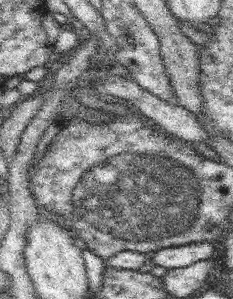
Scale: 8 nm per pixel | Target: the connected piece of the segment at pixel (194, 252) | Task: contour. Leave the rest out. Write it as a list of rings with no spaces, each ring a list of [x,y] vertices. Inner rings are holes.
[[[194,242],[183,246],[172,246],[159,249],[154,254],[152,261],[167,270],[173,268],[186,268],[196,261],[203,261],[212,258],[214,248],[211,242]]]

